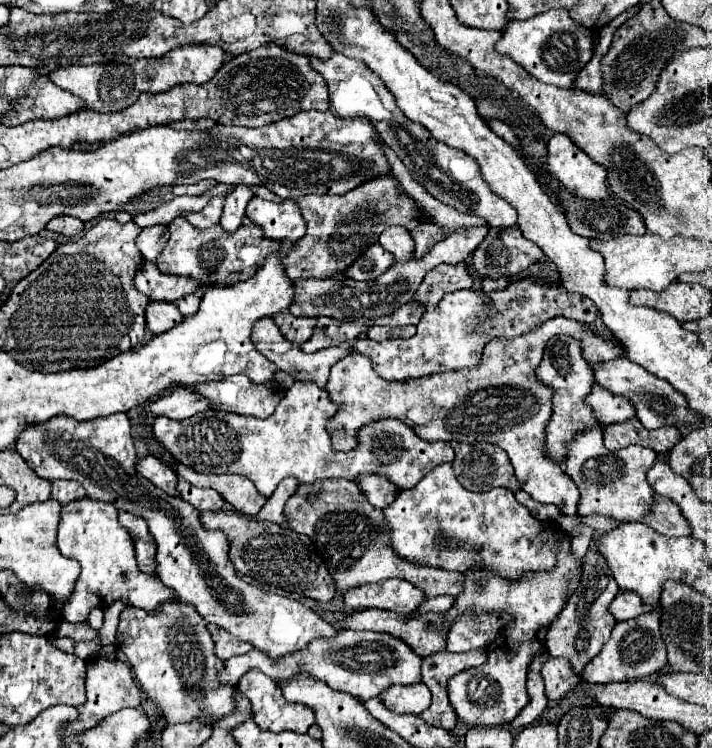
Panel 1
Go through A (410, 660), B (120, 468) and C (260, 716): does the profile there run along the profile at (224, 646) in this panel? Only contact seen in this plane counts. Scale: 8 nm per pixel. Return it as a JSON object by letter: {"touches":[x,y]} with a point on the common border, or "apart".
{"A":{"touches":[239,655]},"B":{"touches":[232,634]},"C":"apart"}

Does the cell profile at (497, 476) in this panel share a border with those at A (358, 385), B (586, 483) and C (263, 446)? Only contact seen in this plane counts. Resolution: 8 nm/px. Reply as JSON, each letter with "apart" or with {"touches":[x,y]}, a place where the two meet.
{"A":{"touches":[511,464]},"B":"apart","C":{"touches":[453,452]}}

